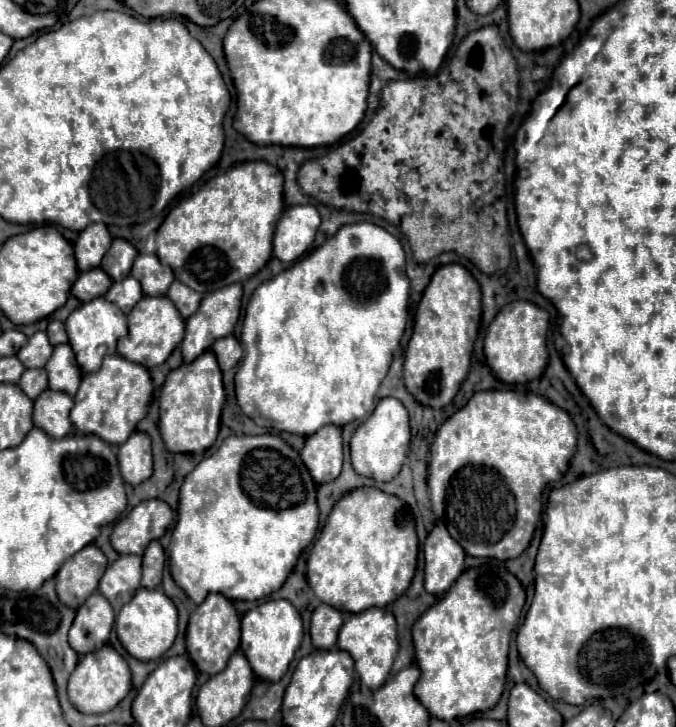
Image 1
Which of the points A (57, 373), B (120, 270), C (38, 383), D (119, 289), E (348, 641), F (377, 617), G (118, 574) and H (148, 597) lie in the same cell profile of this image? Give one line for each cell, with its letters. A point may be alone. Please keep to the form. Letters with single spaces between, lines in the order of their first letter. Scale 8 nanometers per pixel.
A
B
C
D
E F
G
H

